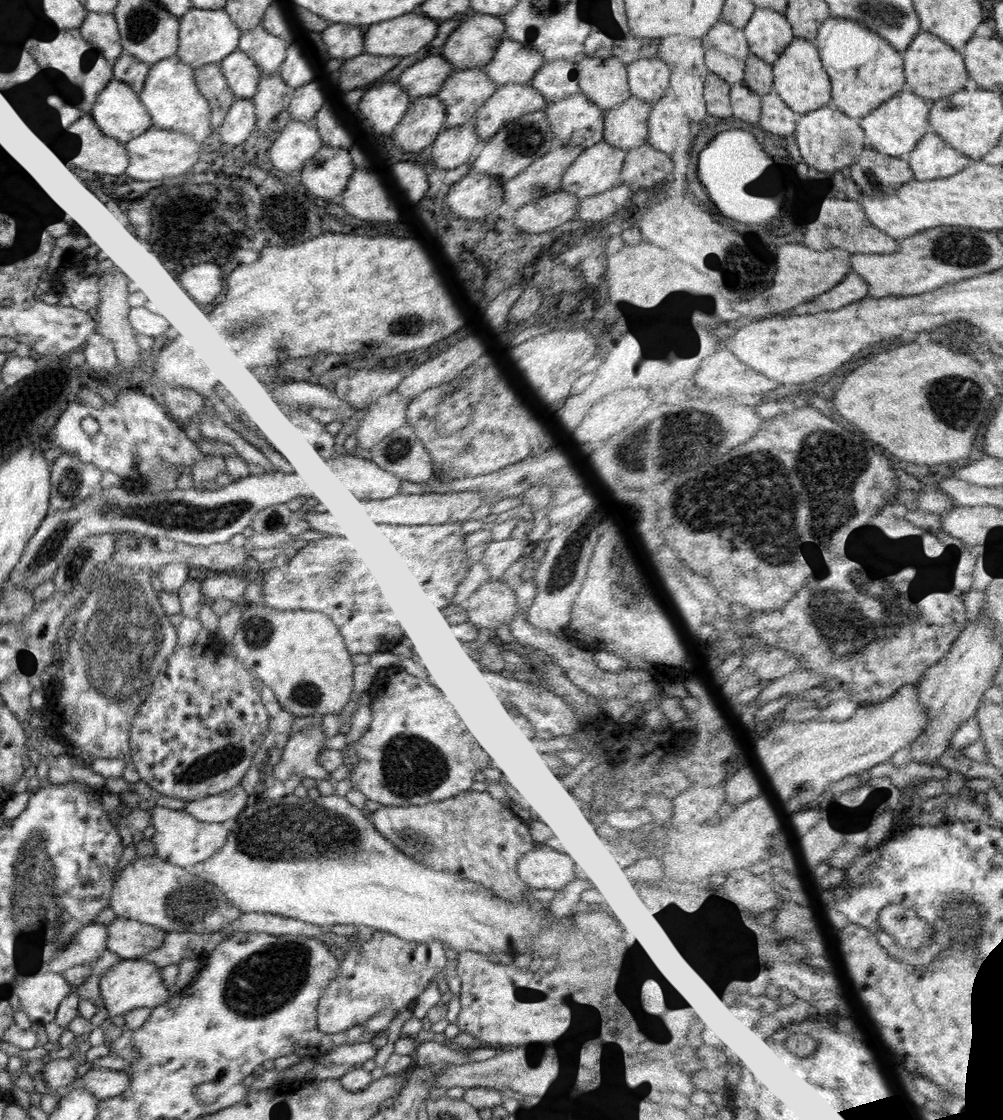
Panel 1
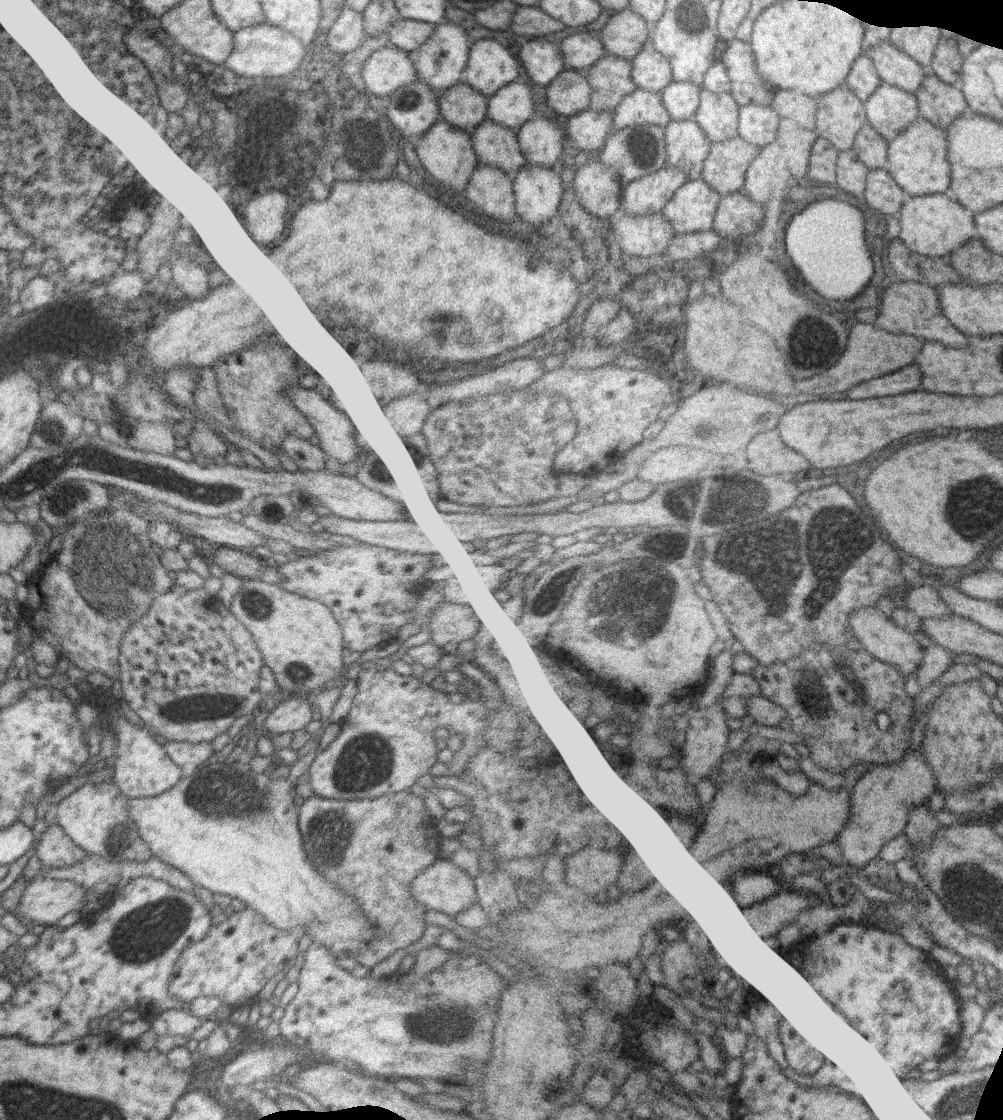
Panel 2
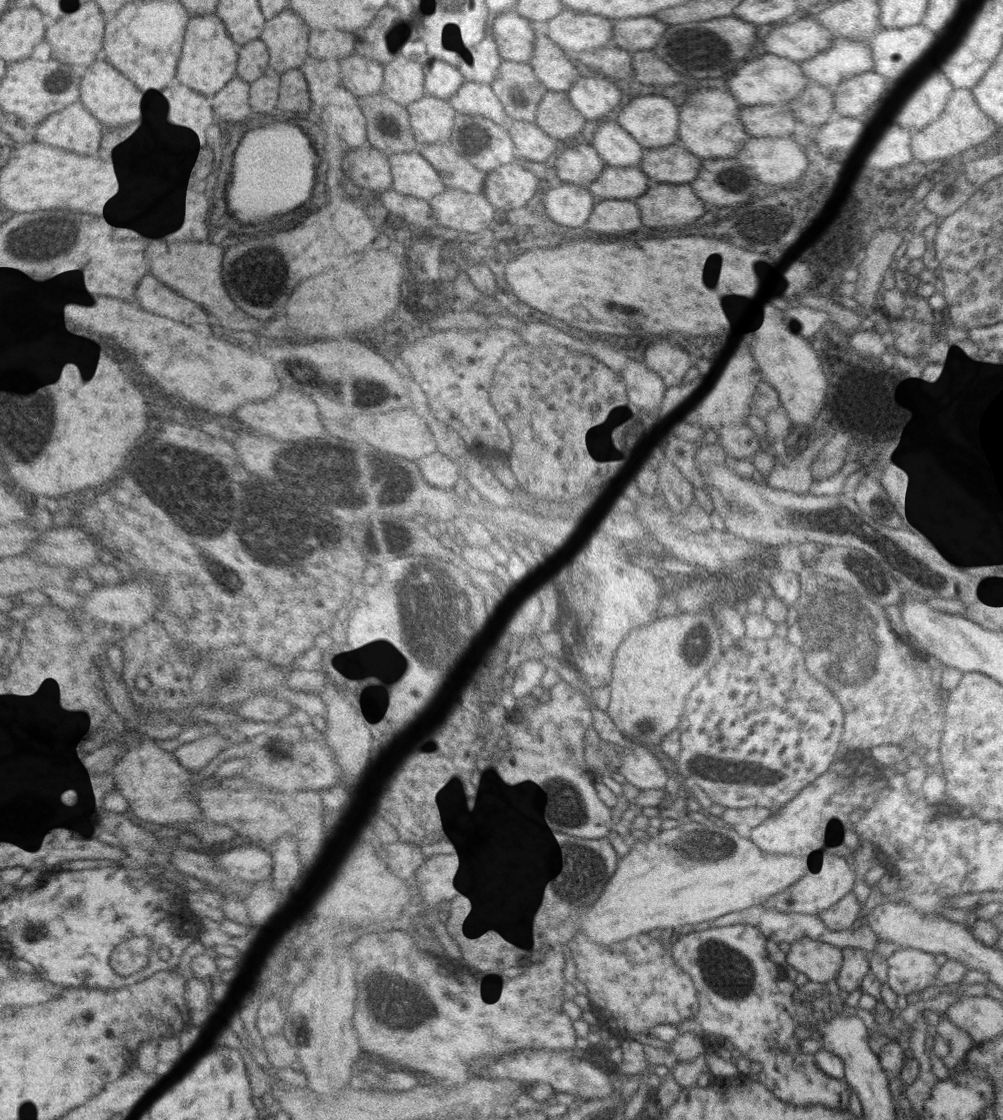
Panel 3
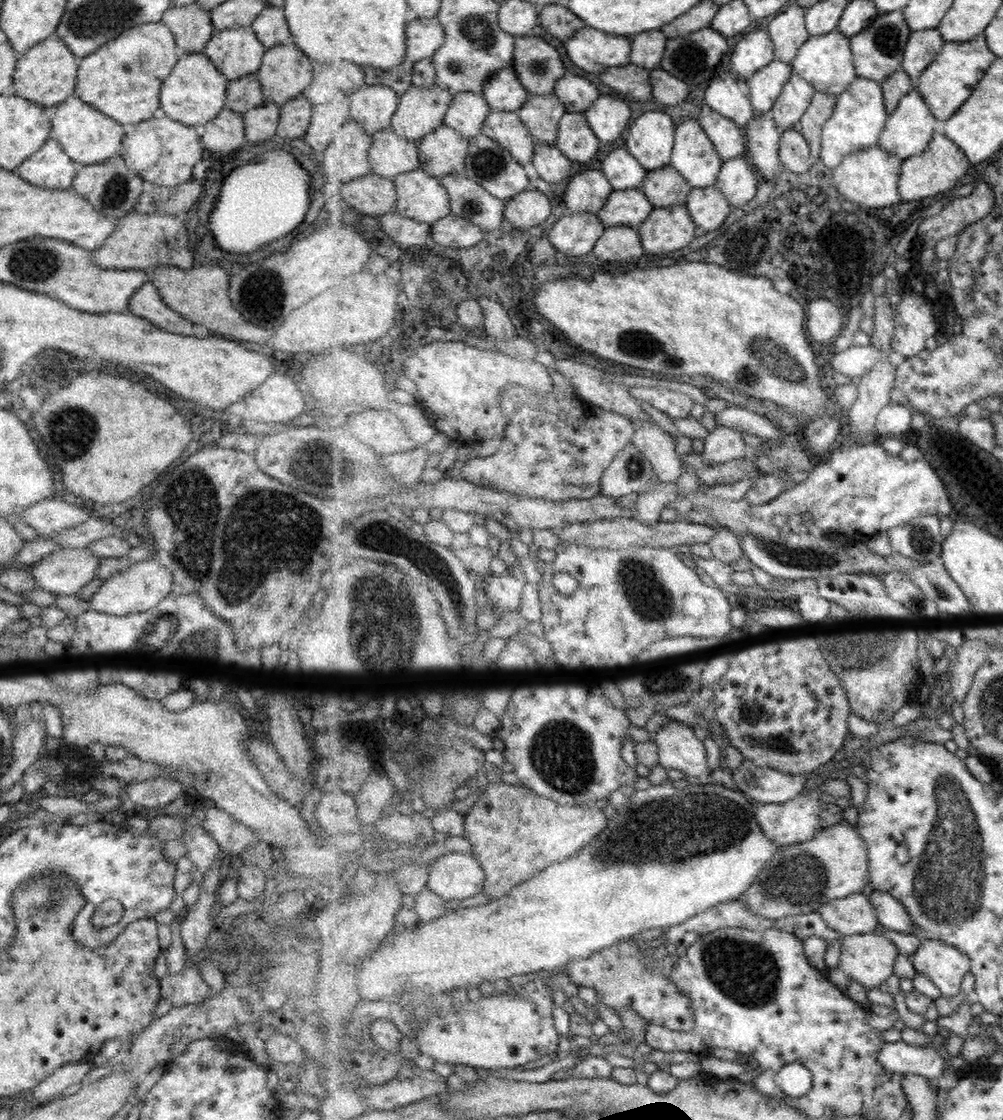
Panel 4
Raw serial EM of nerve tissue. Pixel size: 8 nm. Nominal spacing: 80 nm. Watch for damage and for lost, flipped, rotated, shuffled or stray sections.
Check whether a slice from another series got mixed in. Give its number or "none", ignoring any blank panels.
none

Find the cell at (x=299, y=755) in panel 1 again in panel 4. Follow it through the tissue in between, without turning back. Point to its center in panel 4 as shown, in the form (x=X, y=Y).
(x=678, y=748)

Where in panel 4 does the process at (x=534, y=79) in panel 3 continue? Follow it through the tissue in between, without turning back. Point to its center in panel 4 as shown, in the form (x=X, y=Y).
(x=542, y=113)

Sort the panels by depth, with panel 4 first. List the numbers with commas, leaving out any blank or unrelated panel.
4, 1, 2, 3

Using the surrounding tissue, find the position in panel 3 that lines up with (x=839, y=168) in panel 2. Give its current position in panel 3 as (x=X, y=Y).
(x=277, y=95)

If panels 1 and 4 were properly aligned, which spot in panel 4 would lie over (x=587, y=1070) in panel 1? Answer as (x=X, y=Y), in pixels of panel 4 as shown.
(x=417, y=1098)

